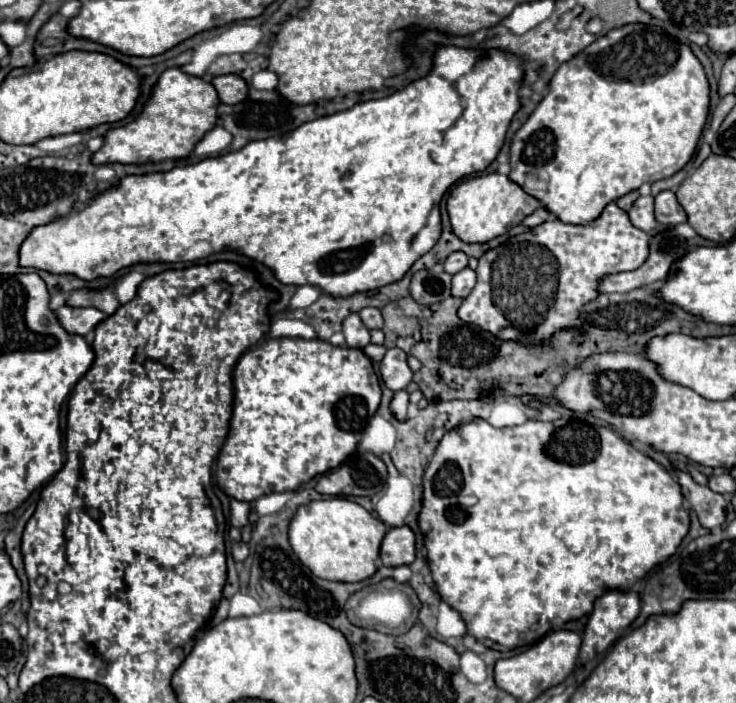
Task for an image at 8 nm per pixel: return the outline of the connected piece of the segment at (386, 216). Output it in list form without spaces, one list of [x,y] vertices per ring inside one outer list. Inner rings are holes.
[[[439,46],[433,54],[433,68],[425,78],[419,78],[407,84],[403,90],[385,96],[381,100],[367,100],[359,102],[349,110],[335,112],[331,116],[323,116],[311,122],[301,124],[293,132],[283,136],[271,136],[267,140],[255,140],[243,146],[237,152],[229,152],[217,158],[207,158],[197,164],[179,166],[169,172],[155,172],[143,176],[127,176],[119,182],[117,188],[111,188],[99,194],[83,212],[67,218],[57,218],[47,226],[35,228],[21,246],[21,266],[31,266],[37,270],[47,270],[53,274],[75,274],[83,280],[95,280],[99,276],[111,278],[125,266],[137,262],[195,262],[209,254],[221,250],[235,250],[241,252],[265,266],[269,266],[279,282],[305,286],[313,284],[319,286],[325,294],[335,296],[351,296],[363,290],[375,290],[385,284],[397,282],[405,276],[405,272],[413,266],[413,262],[429,252],[441,236],[441,212],[439,204],[443,194],[461,178],[471,176],[475,172],[483,172],[499,154],[505,132],[511,124],[513,114],[521,108],[519,90],[523,86],[523,60],[507,50],[479,50],[479,48],[457,48],[457,46]]]

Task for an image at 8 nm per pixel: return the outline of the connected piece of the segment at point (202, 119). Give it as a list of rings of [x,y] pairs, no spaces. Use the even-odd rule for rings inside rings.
[[[169,68],[159,76],[141,114],[129,124],[105,132],[103,146],[91,156],[91,164],[145,164],[185,158],[203,134],[217,124],[217,104],[217,92],[211,82],[183,74],[179,68]]]

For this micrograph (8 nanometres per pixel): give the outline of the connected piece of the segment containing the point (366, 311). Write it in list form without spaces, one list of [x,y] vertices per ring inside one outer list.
[[[371,306],[361,308],[361,310],[359,310],[359,316],[361,316],[363,324],[365,324],[369,330],[383,326],[383,316],[381,316],[381,310],[379,310],[379,308],[371,308]]]

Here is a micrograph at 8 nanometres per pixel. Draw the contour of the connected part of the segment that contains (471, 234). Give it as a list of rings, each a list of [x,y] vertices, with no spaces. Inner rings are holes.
[[[493,172],[485,176],[473,176],[459,182],[447,198],[447,212],[451,220],[453,232],[463,242],[489,242],[509,228],[523,222],[525,216],[535,212],[541,206],[537,198],[527,194],[519,184],[515,184],[509,176]]]

